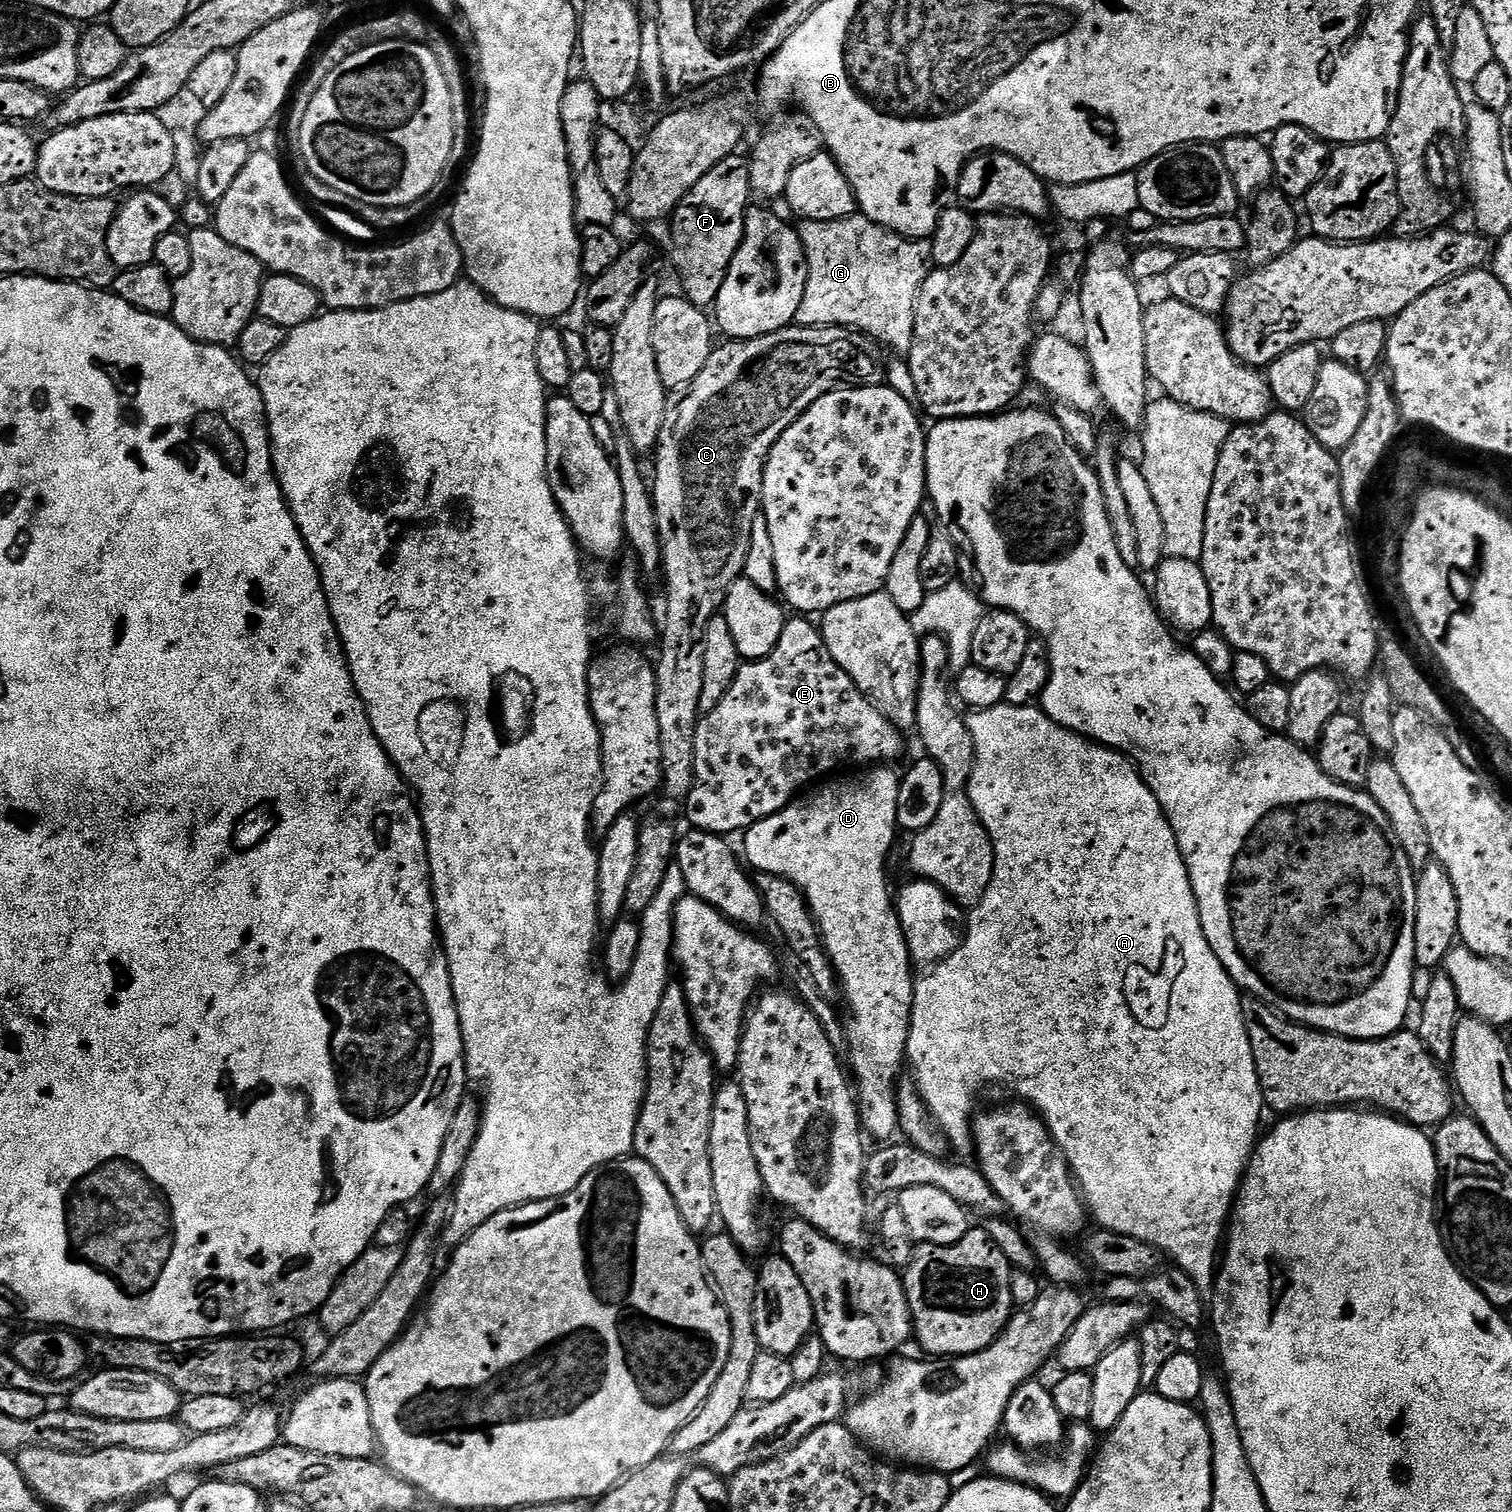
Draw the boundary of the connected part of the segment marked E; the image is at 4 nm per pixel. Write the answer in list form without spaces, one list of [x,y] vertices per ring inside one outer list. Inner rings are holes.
[[[785,619],[782,638],[778,638],[778,646],[774,646],[774,650],[770,650],[770,654],[766,654],[766,658],[741,663],[738,674],[734,678],[726,698],[722,698],[722,702],[718,702],[718,706],[714,706],[714,710],[701,715],[700,724],[696,727],[696,737],[694,738],[694,770],[696,771],[696,780],[692,784],[692,791],[686,797],[688,820],[692,823],[689,825],[693,829],[717,834],[729,834],[728,832],[743,833],[750,826],[762,822],[762,818],[778,814],[778,810],[782,810],[788,804],[791,804],[793,800],[797,799],[798,794],[803,793],[809,786],[815,785],[817,782],[836,774],[831,774],[831,772],[838,771],[843,764],[880,766],[885,762],[896,762],[892,760],[898,759],[903,754],[904,740],[900,737],[903,736],[901,729],[893,726],[880,713],[876,705],[862,694],[862,690],[858,690],[858,686],[850,678],[850,674],[846,674],[846,670],[842,670],[842,666],[838,666],[838,662],[832,660],[832,655],[826,646],[821,629],[817,625],[815,628],[808,620],[811,619]]]

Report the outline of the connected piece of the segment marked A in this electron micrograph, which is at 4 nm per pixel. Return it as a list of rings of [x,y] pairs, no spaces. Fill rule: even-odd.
[[[1002,703],[993,708],[969,711],[966,723],[974,746],[968,793],[978,818],[992,839],[996,855],[994,874],[986,894],[967,917],[964,943],[916,980],[906,1053],[910,1068],[912,1064],[911,1079],[953,1153],[973,1151],[974,1117],[978,1112],[976,1099],[980,1091],[991,1084],[1009,1088],[1016,1095],[1013,1097],[1031,1104],[1043,1118],[1056,1145],[1068,1159],[1091,1219],[1093,1216],[1103,1231],[1138,1238],[1159,1249],[1167,1259],[1168,1256],[1172,1259],[1169,1261],[1174,1262],[1175,1267],[1191,1274],[1200,1293],[1211,1293],[1222,1237],[1248,1161],[1258,1143],[1256,1127],[1260,1124],[1260,1111],[1265,1111],[1266,1105],[1244,1025],[1242,993],[1222,962],[1218,962],[1218,954],[1214,954],[1210,942],[1206,942],[1198,902],[1174,830],[1158,798],[1154,798],[1150,786],[1146,786],[1139,767],[1129,757],[1063,728],[1057,720],[1047,716],[1043,707],[1023,708]]]

